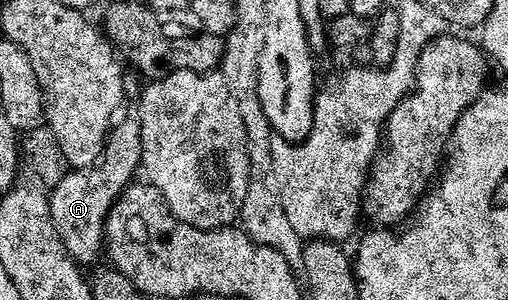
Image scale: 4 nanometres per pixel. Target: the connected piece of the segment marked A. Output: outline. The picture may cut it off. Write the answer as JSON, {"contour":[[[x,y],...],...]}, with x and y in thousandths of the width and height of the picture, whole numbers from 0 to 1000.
{"contour":[[[238,393],[213,440],[193,527],[177,557],[136,567],[94,650],[106,763],[136,857],[152,883],[187,880],[205,823],[205,740],[236,650],[278,567],[280,443],[274,393]]]}

